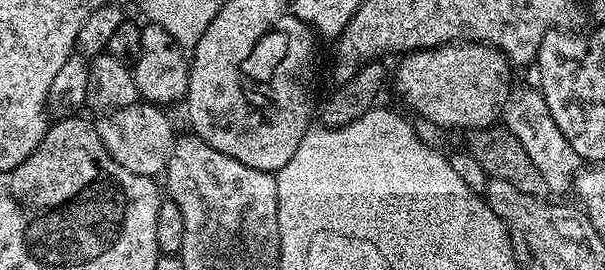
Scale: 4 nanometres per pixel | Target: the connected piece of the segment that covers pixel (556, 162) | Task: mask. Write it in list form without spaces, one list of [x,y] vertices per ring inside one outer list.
[[[511,90],[509,99],[502,109],[501,122],[524,145],[524,153],[532,157],[532,165],[540,173],[544,173],[546,186],[551,192],[567,191],[572,187],[572,180],[578,172],[583,170],[584,160],[568,145],[568,137],[560,133],[560,125],[556,125],[556,120],[552,118],[552,112],[548,109],[548,101],[544,101],[541,90],[518,91]]]

